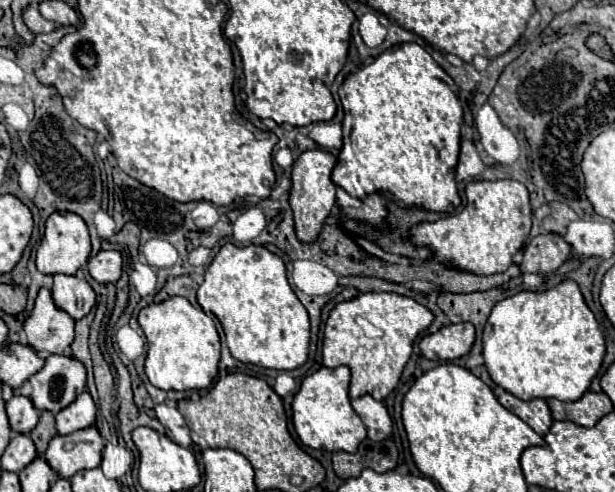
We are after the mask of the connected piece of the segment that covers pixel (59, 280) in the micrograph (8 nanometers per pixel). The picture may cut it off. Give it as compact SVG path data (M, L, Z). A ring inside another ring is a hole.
M57 274L53 286L53 302L73 320L81 320L95 306L95 292L85 280L79 280L77 276Z

